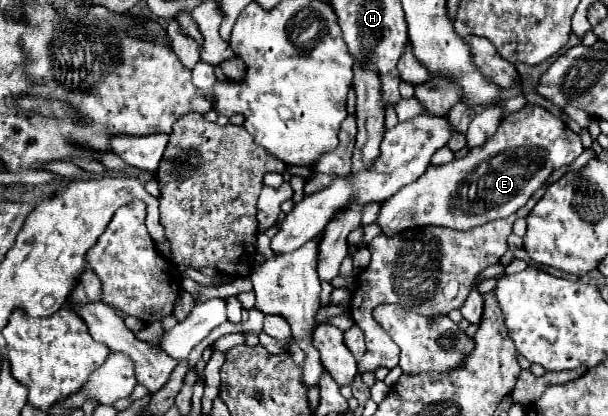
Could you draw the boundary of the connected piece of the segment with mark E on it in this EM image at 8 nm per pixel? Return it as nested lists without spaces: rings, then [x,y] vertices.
[[[527,105],[511,113],[507,123],[503,119],[497,133],[465,157],[447,165],[429,165],[417,181],[383,203],[377,223],[385,235],[395,235],[417,225],[441,225],[463,231],[509,217],[527,203],[555,169],[571,165],[581,151],[579,135],[559,117],[539,105]]]

